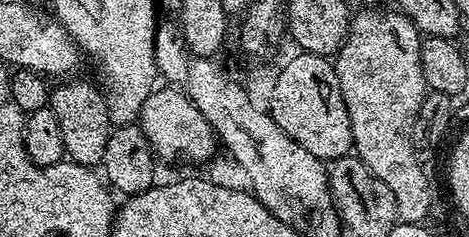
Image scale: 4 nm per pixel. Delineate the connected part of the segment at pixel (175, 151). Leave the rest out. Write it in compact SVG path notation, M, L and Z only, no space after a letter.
M163 86L151 91L138 117L142 129L153 153L162 161L190 158L196 162L208 159L218 149L217 135L204 119L187 95L172 86Z

